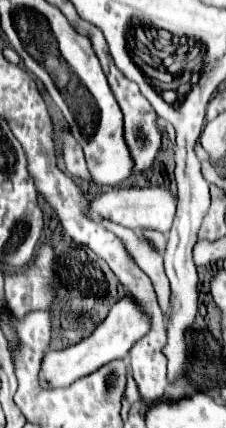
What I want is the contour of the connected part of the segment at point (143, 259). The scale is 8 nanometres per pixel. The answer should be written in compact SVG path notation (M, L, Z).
M108 219L98 221L102 227L106 227L108 231L112 231L114 235L118 235L122 239L122 243L128 247L128 251L132 251L136 257L138 267L150 277L150 281L154 283L154 291L158 295L158 305L160 309L166 313L170 307L170 285L168 285L168 277L164 273L164 265L162 265L162 255L158 255L156 251L152 251L152 247L148 247L144 243L144 239L140 239L132 229L126 229L118 223L110 223Z

